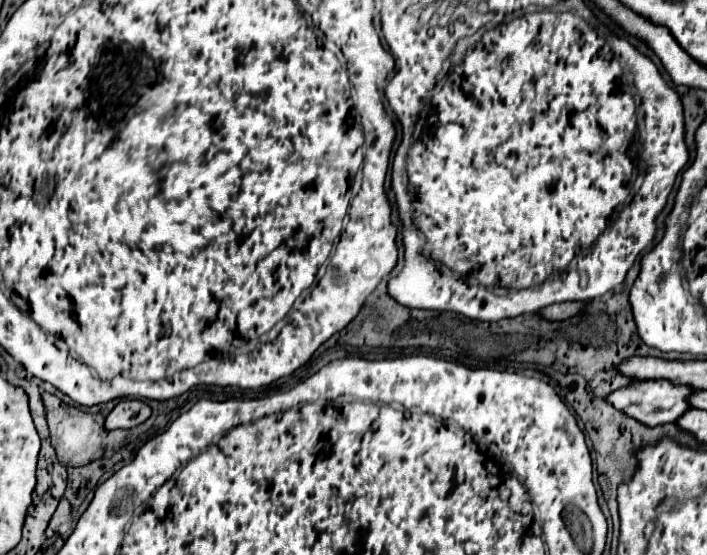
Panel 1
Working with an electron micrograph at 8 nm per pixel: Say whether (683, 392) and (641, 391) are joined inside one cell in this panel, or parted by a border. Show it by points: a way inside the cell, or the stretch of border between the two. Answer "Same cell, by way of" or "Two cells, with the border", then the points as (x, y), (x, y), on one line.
Same cell, by way of (662, 392)

